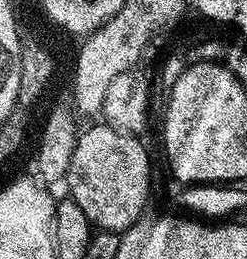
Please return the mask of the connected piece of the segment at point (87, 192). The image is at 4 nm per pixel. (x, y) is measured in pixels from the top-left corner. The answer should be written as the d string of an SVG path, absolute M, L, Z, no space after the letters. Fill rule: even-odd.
M105 123L94 125L91 129L83 128L78 134L78 142L72 151L72 159L68 163L68 171L64 178L64 185L67 185L67 187L70 188L70 193L68 193L69 200L74 201L76 203L76 207L80 207L80 211L84 211L84 215L88 215L91 226L93 226L95 230L103 233L116 233L121 235L125 233L127 229L131 229L147 212L146 200L150 197L150 157L146 154L145 147L142 146L138 140L139 138L137 136L129 133L122 133L119 129L114 129Z

